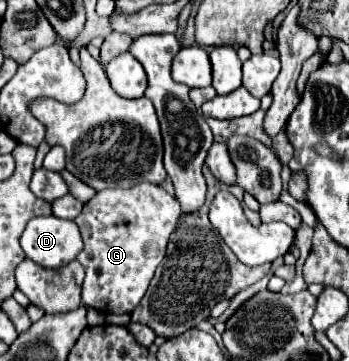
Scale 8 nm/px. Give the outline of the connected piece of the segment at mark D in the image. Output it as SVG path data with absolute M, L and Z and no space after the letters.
M55 215L35 217L27 223L21 235L25 255L41 267L63 267L83 249L81 231L75 221L65 221Z

